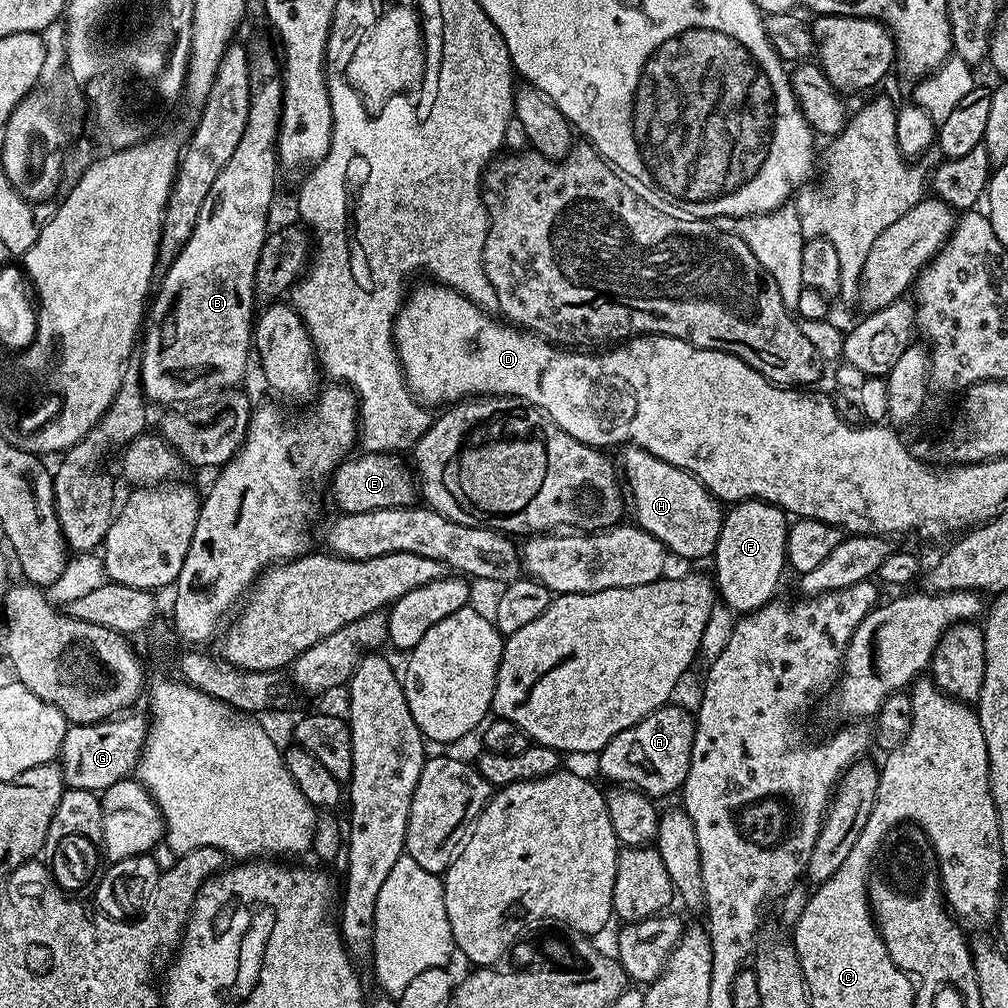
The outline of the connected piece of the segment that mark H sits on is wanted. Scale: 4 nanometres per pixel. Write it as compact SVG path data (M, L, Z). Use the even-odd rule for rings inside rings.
M628 446L623 449L624 452L624 472L622 468L622 480L626 485L626 496L630 501L630 512L632 512L636 517L634 517L635 523L642 530L646 530L651 536L654 538L658 538L658 542L662 542L665 548L668 549L669 553L673 557L681 556L684 560L704 560L713 555L716 550L716 543L718 542L718 534L722 530L722 526L724 525L724 512L722 511L721 501L717 500L715 496L712 495L711 492L708 491L707 488L704 487L703 484L700 483L699 480L696 479L695 476L691 476L686 470L682 470L678 466L670 466L666 462L662 462L658 458L654 458L654 454L650 454L646 450L642 450L641 448L637 448L635 446Z

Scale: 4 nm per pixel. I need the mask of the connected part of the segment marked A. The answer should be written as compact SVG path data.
M665 706L622 730L598 754L600 772L612 786L631 786L649 798L679 793L692 765L696 717L684 708Z

